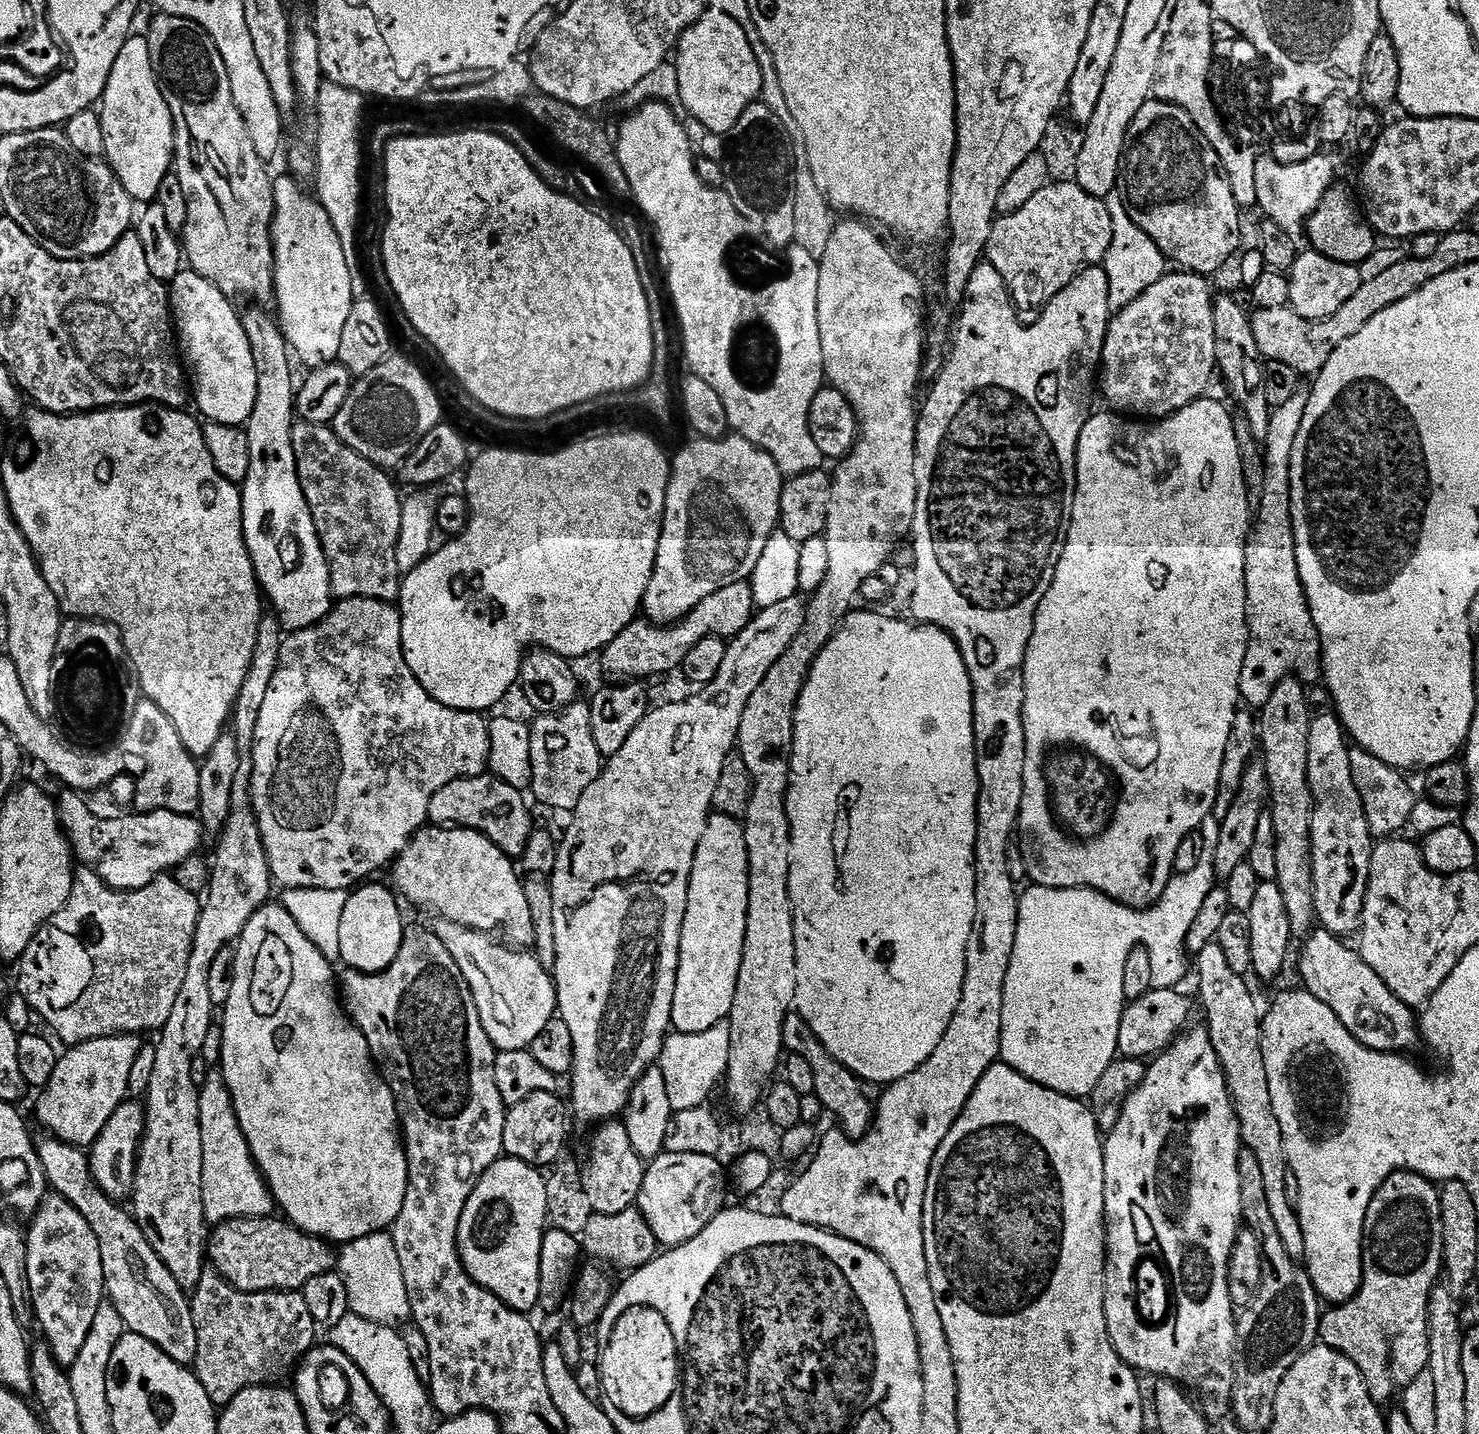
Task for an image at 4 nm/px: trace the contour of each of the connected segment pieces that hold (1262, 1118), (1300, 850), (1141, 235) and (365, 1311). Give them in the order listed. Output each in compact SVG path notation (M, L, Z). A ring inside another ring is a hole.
M1213 942L1210 946L1206 946L1206 950L1195 953L1194 960L1196 960L1196 980L1200 983L1200 1004L1204 1007L1204 1012L1208 1015L1206 1027L1210 1034L1210 1042L1214 1046L1214 1050L1218 1054L1218 1060L1224 1071L1226 1078L1226 1086L1228 1093L1232 1095L1232 1105L1236 1107L1236 1117L1240 1123L1240 1138L1245 1149L1252 1151L1252 1156L1256 1159L1256 1168L1260 1171L1260 1184L1264 1187L1264 1200L1262 1200L1263 1207L1270 1210L1270 1218L1274 1218L1274 1226L1278 1226L1278 1236L1282 1238L1282 1246L1286 1246L1286 1254L1290 1254L1290 1258L1294 1258L1297 1262L1303 1261L1304 1251L1306 1250L1306 1242L1302 1234L1302 1222L1300 1221L1300 1214L1296 1206L1291 1205L1288 1199L1288 1189L1286 1186L1286 1178L1289 1172L1288 1159L1286 1158L1286 1150L1284 1149L1284 1135L1282 1134L1282 1126L1278 1126L1278 1114L1274 1112L1274 1102L1270 1100L1270 1078L1266 1078L1266 1058L1262 1058L1262 1030L1264 1025L1262 1023L1262 1008L1256 1005L1256 1000L1252 997L1252 992L1248 989L1249 981L1243 976L1234 974L1234 969L1230 966L1230 961L1226 958L1226 953L1222 951L1222 946Z
M1295 675L1271 685L1270 702L1258 716L1262 763L1268 774L1270 815L1276 831L1278 874L1275 884L1282 890L1292 935L1304 938L1313 931L1316 919L1312 877L1312 791L1308 781L1308 739L1313 709L1308 709L1308 692Z
M1119 191L1111 192L1106 198L1112 223L1112 241L1102 265L1103 279L1110 286L1110 306L1119 310L1130 306L1134 298L1138 298L1154 282L1158 282L1166 274L1166 257L1163 250L1153 242L1145 232L1130 218L1128 205Z
M387 1231L375 1232L343 1245L338 1256L338 1271L346 1282L351 1315L389 1326L409 1319L410 1302L402 1278L402 1262L398 1262L398 1250Z

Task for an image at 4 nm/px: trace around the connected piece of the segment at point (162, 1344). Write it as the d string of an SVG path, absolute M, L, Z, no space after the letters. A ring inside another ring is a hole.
M48 1134L43 1137L45 1140L37 1139L35 1141L36 1153L44 1167L44 1173L48 1179L48 1187L53 1193L62 1198L66 1198L73 1204L75 1208L82 1214L82 1218L86 1218L90 1222L90 1226L94 1230L94 1238L98 1238L98 1246L102 1250L102 1274L104 1275L104 1290L107 1299L118 1310L118 1314L124 1319L124 1327L128 1332L138 1334L142 1338L146 1338L150 1342L154 1342L154 1346L158 1346L158 1350L162 1350L171 1360L185 1366L195 1365L196 1355L198 1354L198 1334L194 1330L194 1318L192 1317L192 1306L190 1296L185 1289L178 1286L178 1282L174 1282L174 1274L170 1274L170 1270L166 1270L166 1266L162 1262L162 1258L158 1258L158 1254L154 1254L154 1246L150 1246L150 1242L146 1238L146 1234L142 1234L142 1230L138 1226L135 1215L127 1207L121 1206L111 1196L107 1196L102 1189L96 1184L96 1179L92 1177L92 1162L89 1153L83 1148L76 1148L72 1144L67 1144L61 1140L57 1140L55 1136Z

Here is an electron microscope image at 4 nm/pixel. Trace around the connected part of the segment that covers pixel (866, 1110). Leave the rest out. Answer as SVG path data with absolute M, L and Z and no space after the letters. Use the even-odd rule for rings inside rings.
M789 1014L784 1023L784 1047L791 1055L798 1058L806 1058L806 1063L814 1070L814 1090L816 1096L821 1100L825 1113L829 1117L836 1116L836 1120L841 1129L847 1132L849 1137L863 1138L868 1135L874 1124L874 1104L868 1101L868 1096L864 1093L865 1085L860 1077L854 1075L810 1030L810 1026L801 1016Z

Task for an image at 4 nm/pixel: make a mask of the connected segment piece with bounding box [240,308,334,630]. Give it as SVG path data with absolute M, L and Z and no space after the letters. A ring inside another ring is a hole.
M260 308L243 309L244 329L250 338L250 350L254 354L254 366L258 370L258 398L250 414L246 431L250 442L250 474L242 485L242 514L244 515L244 541L260 582L263 595L273 604L275 615L285 629L295 630L309 628L327 616L334 607L332 591L332 571L316 529L316 518L313 505L309 504L306 494L300 485L292 425L296 410L297 385L292 385L292 364L294 356L280 331L277 317L271 311L263 312Z

